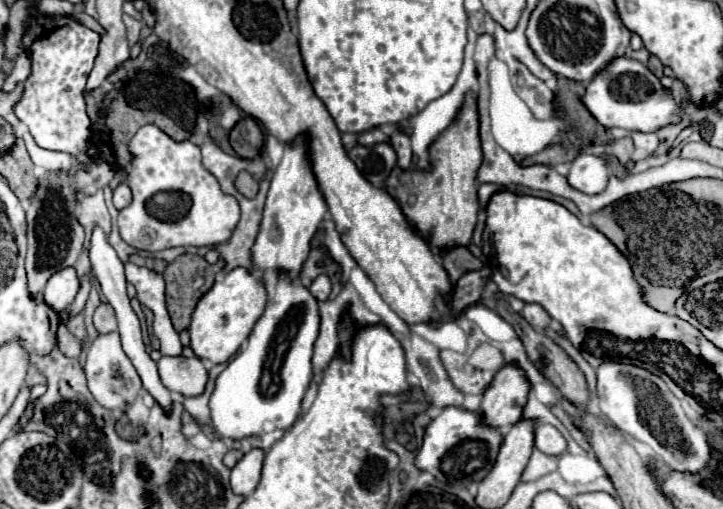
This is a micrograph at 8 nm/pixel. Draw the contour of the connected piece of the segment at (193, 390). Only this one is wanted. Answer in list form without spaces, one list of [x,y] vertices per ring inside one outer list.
[[[160,357],[158,373],[162,383],[176,393],[182,393],[184,397],[200,395],[204,391],[208,373],[198,361],[198,357]]]

